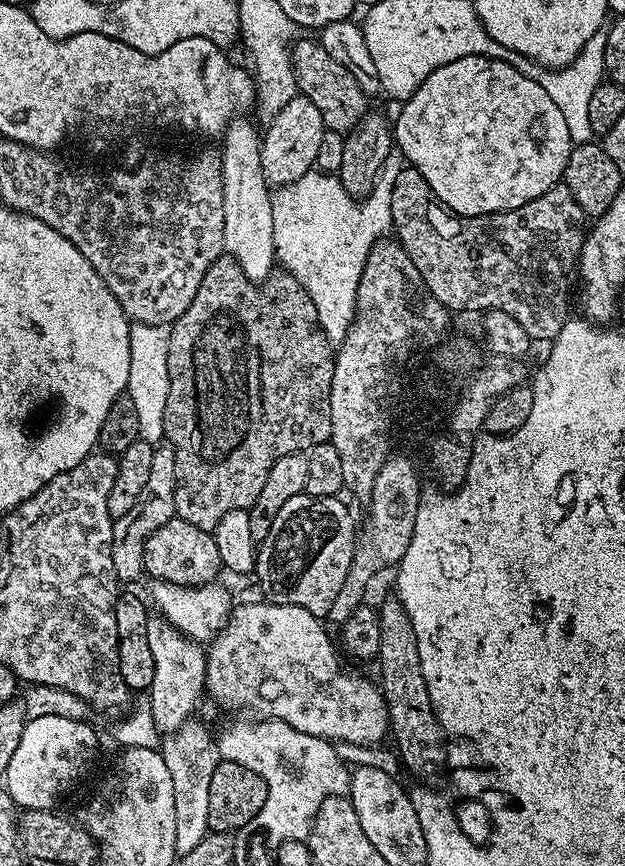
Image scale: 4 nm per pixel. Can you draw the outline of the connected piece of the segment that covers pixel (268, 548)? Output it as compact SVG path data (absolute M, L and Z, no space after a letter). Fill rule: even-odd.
M301 494L290 498L270 534L259 541L254 576L260 579L260 588L274 604L293 604L310 610L310 614L327 617L342 582L350 570L358 543L358 524L352 521L343 499L334 496Z

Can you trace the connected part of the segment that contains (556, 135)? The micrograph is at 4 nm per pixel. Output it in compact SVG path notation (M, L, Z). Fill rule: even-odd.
M491 55L467 56L434 70L434 74L430 74L430 78L426 78L426 82L422 82L422 86L418 86L415 94L410 99L403 101L401 108L404 109L401 110L400 117L394 120L395 147L400 149L405 161L411 167L416 168L418 174L422 174L422 178L426 178L426 182L437 200L449 212L455 212L458 216L481 216L482 214L505 212L514 210L518 206L526 206L526 202L534 202L534 198L542 198L542 194L546 194L546 190L550 190L563 181L566 162L570 162L570 154L574 147L570 138L570 129L566 126L566 118L562 118L558 106L554 106L550 94L546 94L546 90L541 84L529 73L527 76L526 73L519 72L514 65L507 64L504 60L492 59Z

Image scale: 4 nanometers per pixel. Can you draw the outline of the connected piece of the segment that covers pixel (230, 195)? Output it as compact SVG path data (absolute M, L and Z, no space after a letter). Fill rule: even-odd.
M237 118L229 122L222 137L224 149L219 149L218 152L224 195L224 251L236 261L236 265L247 274L249 280L263 282L273 275L272 264L277 263L273 193L262 170L261 129L251 119L244 119L248 118Z

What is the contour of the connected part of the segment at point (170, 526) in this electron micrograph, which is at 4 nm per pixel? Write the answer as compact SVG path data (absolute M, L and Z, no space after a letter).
M174 519L166 522L166 526L158 526L150 538L146 538L146 562L144 570L153 581L161 580L167 584L185 584L191 588L198 584L210 584L222 572L218 558L218 546L211 532L198 530L198 526L190 526L190 522Z

